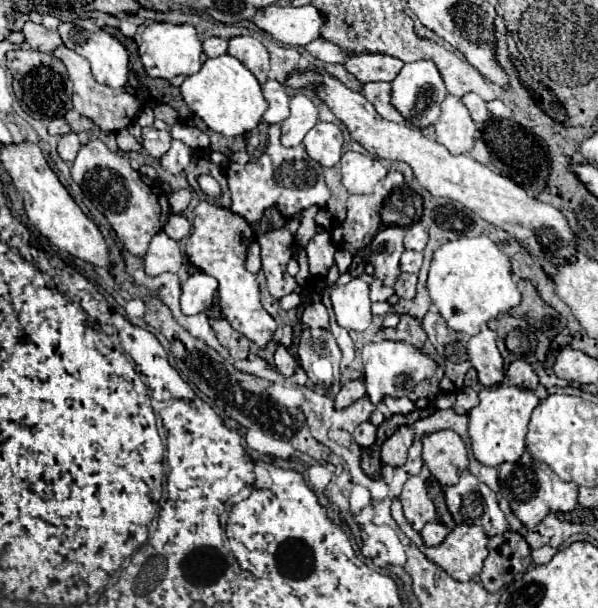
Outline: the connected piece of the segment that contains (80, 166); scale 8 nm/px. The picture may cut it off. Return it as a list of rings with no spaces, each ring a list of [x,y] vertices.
[[[91,140],[79,150],[71,166],[71,178],[81,186],[83,194],[91,198],[95,208],[105,214],[125,250],[133,256],[145,256],[151,238],[161,232],[169,220],[171,208],[167,192],[163,196],[155,180],[133,170],[129,160],[111,152],[101,140]]]

